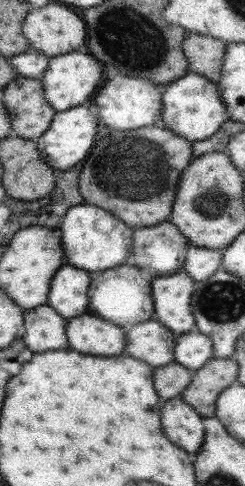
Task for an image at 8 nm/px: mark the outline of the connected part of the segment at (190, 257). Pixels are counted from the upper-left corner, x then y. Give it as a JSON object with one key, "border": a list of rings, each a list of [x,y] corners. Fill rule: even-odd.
{"border":[[[189,245],[185,254],[183,270],[194,281],[209,278],[217,269],[220,269],[223,250],[209,250]]]}

